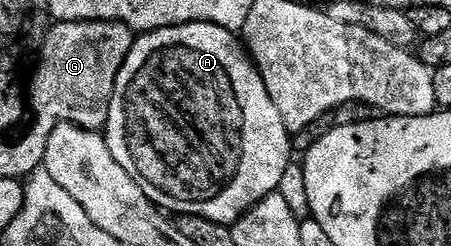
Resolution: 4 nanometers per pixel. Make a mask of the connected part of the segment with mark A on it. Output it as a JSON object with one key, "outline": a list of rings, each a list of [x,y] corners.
{"outline":[[[195,22],[194,24],[176,24],[173,28],[160,28],[154,32],[147,32],[138,35],[133,41],[131,50],[127,54],[127,58],[123,62],[123,66],[119,70],[117,75],[117,81],[115,82],[115,90],[113,97],[109,103],[109,117],[105,123],[103,129],[103,135],[107,146],[111,150],[111,154],[115,158],[115,162],[119,162],[119,166],[123,166],[123,170],[127,170],[127,174],[131,174],[131,178],[141,189],[143,194],[147,194],[147,198],[158,208],[164,210],[169,214],[176,214],[177,216],[198,216],[199,218],[207,218],[211,222],[219,222],[220,224],[228,224],[230,226],[236,224],[237,219],[240,216],[244,216],[245,213],[250,212],[255,205],[263,198],[267,198],[272,192],[278,191],[282,186],[281,183],[285,180],[285,171],[289,168],[289,152],[291,153],[291,134],[283,126],[283,118],[279,114],[279,109],[275,106],[275,102],[271,102],[271,94],[267,94],[267,86],[263,86],[263,78],[257,73],[257,68],[249,58],[248,52],[245,51],[242,41],[238,39],[234,33],[226,30],[226,28],[220,28],[214,24],[208,24],[207,22]]]}

